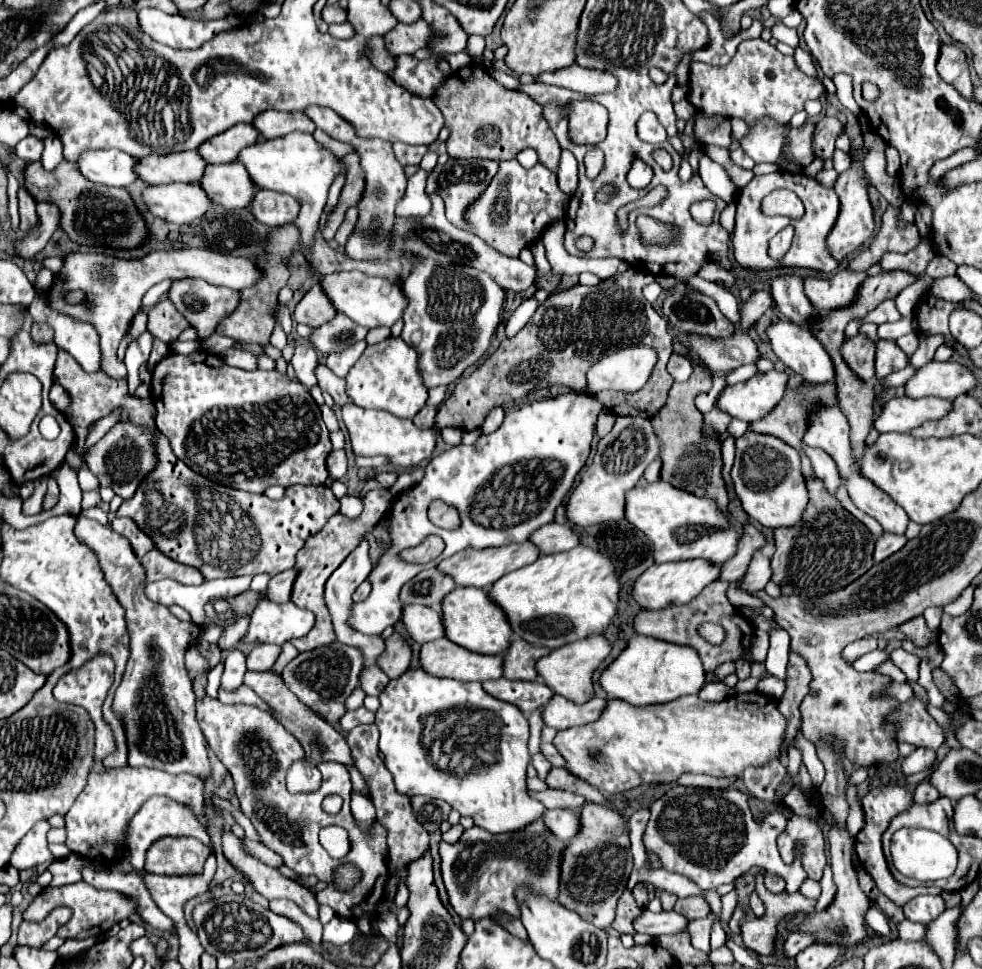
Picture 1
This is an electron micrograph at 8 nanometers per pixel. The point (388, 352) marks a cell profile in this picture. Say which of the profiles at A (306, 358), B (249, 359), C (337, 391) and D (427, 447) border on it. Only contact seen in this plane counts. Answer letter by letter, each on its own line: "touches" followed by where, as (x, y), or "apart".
A: apart
B: apart
C: touches (345, 391)
D: touches (380, 411)

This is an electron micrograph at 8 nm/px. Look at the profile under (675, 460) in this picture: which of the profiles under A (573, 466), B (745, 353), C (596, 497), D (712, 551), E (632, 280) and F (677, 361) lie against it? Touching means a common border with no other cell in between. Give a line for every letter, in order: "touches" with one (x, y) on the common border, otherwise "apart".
A: apart
B: touches (700, 394)
C: touches (655, 436)
D: touches (696, 495)
E: touches (665, 403)
F: touches (691, 373)

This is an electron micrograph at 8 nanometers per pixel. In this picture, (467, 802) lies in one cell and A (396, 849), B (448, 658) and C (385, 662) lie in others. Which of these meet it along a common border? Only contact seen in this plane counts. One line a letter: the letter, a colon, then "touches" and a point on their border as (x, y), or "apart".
A: touches (392, 781)
B: touches (447, 677)
C: touches (400, 674)

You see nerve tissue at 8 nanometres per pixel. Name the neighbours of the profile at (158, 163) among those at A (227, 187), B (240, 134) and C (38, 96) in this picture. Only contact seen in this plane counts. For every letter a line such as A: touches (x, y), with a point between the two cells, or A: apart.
A: touches (203, 172)
B: touches (201, 156)
C: touches (148, 154)

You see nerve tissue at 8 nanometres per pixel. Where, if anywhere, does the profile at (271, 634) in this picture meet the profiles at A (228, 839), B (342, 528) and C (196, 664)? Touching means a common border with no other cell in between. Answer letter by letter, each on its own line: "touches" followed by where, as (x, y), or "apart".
A: apart
B: touches (308, 609)
C: apart

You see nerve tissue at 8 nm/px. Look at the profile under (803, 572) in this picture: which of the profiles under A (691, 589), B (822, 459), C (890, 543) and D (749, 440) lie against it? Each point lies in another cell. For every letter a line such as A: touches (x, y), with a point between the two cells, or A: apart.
A: apart
B: touches (823, 485)
C: touches (873, 552)
D: touches (803, 511)

